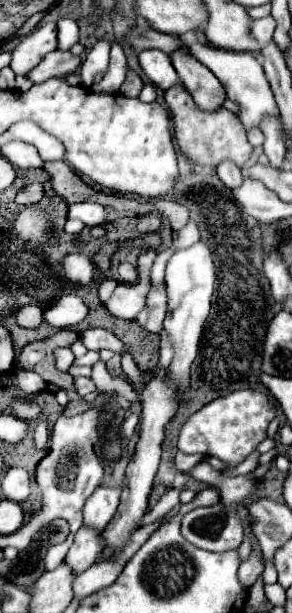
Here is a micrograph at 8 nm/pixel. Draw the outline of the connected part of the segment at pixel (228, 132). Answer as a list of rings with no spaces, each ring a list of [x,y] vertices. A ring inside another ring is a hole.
[[[176,82],[172,88],[168,88],[164,92],[164,102],[172,114],[172,120],[174,120],[174,136],[176,136],[176,144],[178,144],[180,154],[184,154],[188,160],[192,160],[196,164],[210,166],[210,168],[216,168],[224,160],[234,162],[238,168],[242,168],[246,164],[246,160],[252,154],[252,146],[246,138],[246,130],[242,128],[242,124],[238,122],[238,118],[230,110],[200,108],[194,102],[194,98],[190,96],[190,92],[180,82]]]

